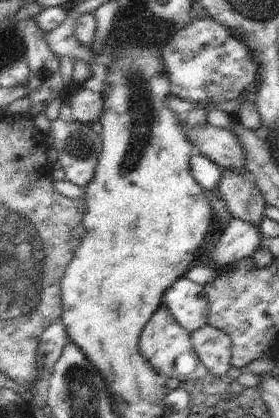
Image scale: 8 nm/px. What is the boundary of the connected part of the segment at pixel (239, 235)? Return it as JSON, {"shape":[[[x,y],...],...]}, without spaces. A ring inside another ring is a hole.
{"shape":[[[235,217],[216,247],[206,251],[204,258],[212,258],[223,266],[232,265],[242,258],[254,256],[261,248],[263,238],[260,224]]]}

